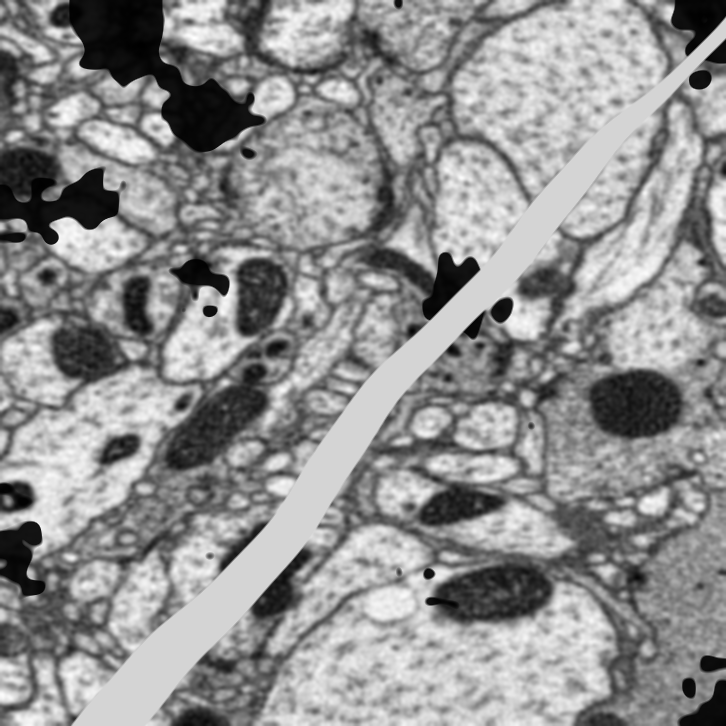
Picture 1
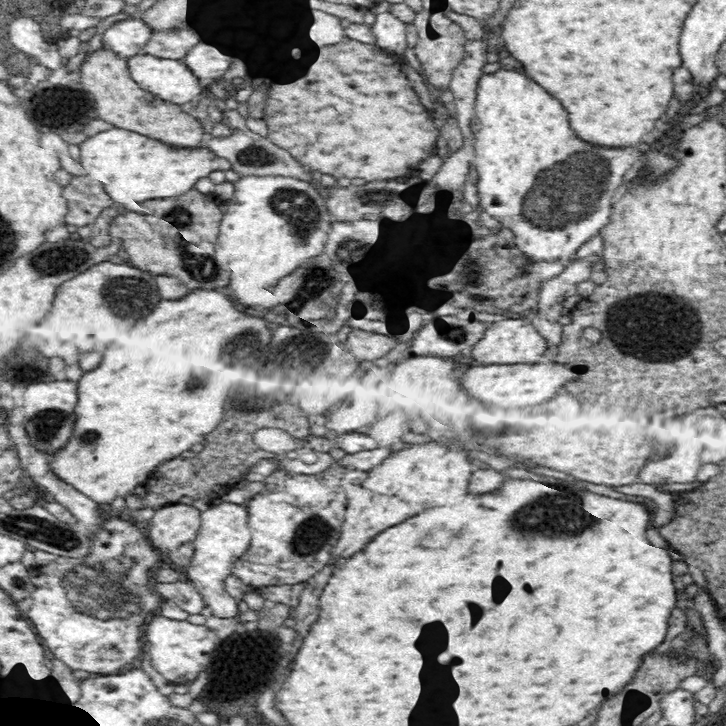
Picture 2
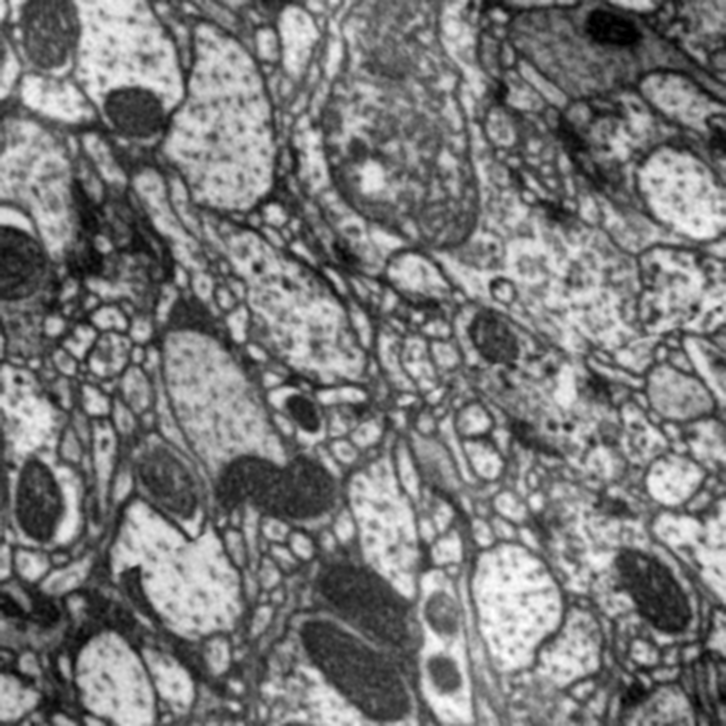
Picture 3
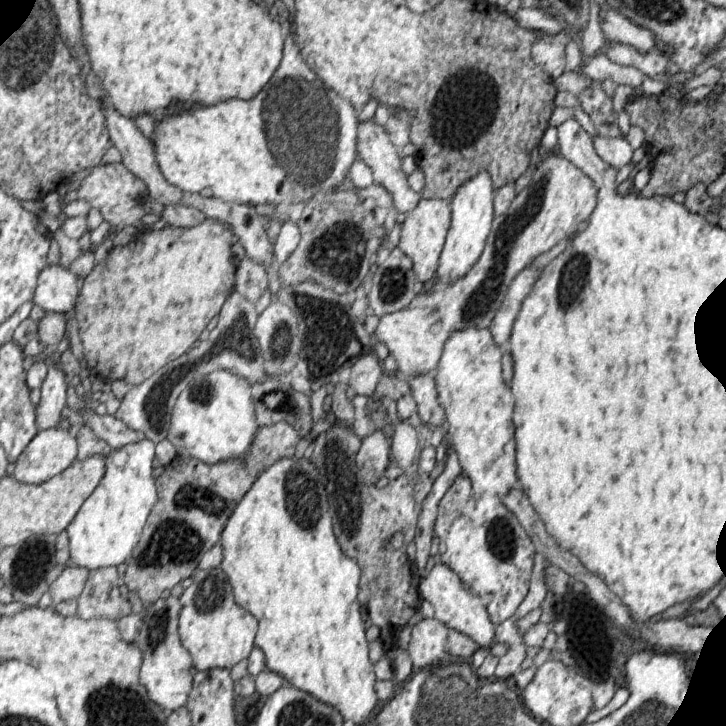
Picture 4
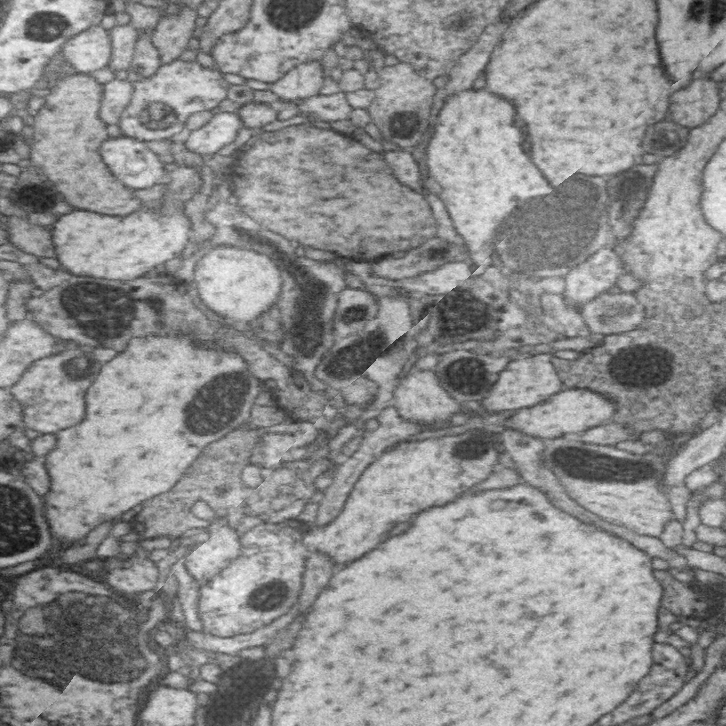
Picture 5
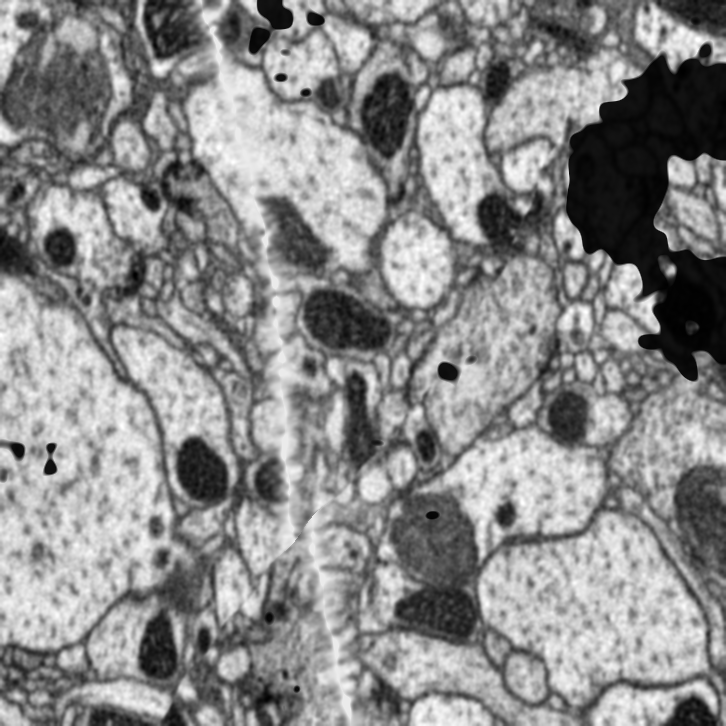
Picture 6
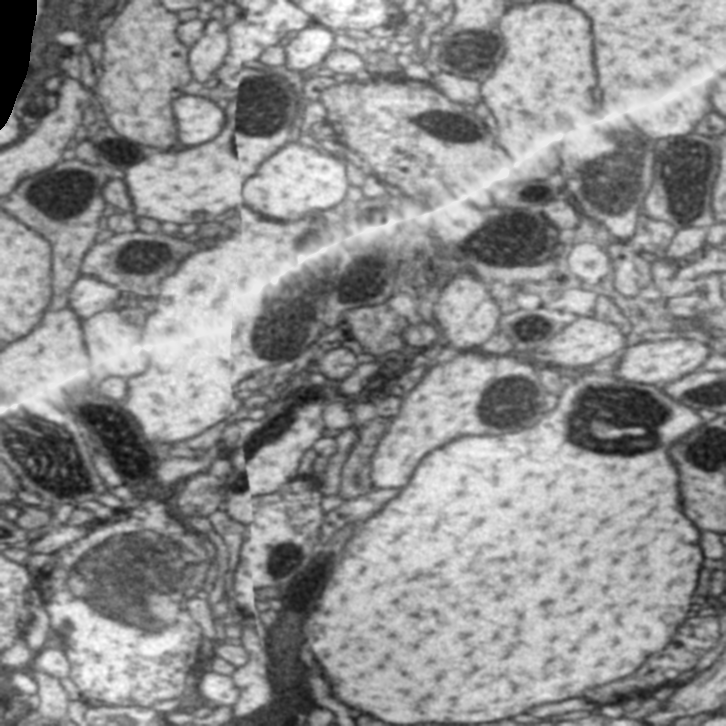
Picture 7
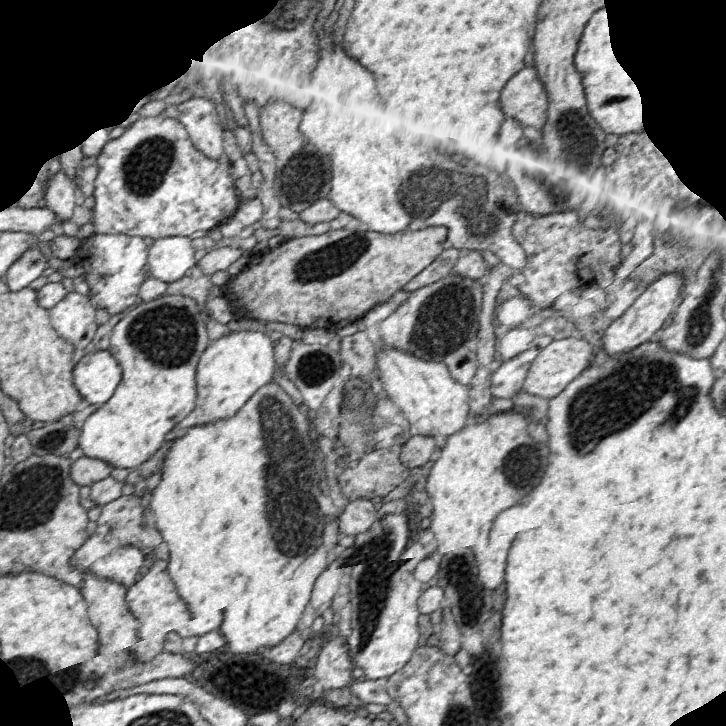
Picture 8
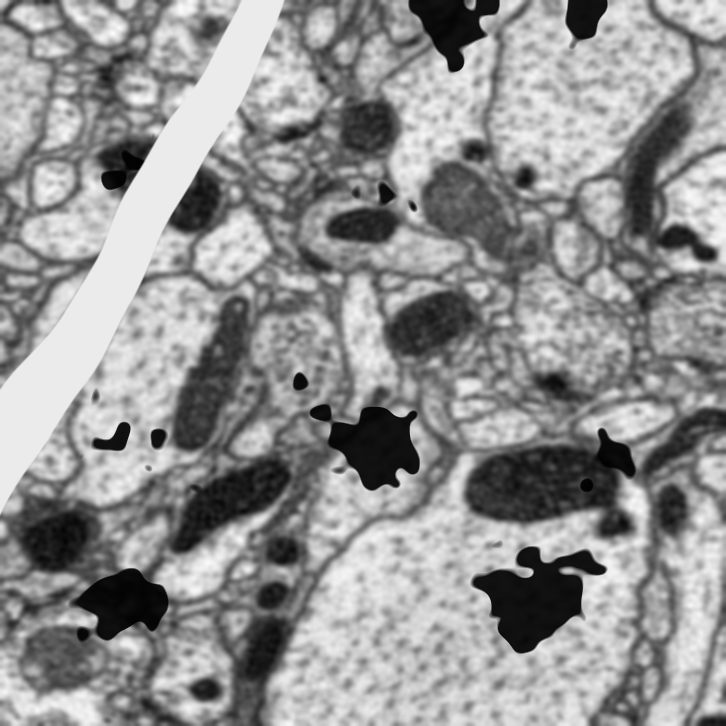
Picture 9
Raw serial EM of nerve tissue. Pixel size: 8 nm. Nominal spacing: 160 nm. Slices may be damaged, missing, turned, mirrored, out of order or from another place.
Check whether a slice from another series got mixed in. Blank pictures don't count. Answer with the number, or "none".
3

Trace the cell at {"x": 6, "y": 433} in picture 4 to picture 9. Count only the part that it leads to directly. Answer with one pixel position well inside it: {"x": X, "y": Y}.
{"x": 135, "y": 85}

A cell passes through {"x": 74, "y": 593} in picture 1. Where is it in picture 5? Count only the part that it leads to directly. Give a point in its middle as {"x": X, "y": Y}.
{"x": 137, "y": 576}

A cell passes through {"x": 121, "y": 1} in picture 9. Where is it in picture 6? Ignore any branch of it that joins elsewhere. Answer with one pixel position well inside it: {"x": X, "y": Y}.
{"x": 676, "y": 170}

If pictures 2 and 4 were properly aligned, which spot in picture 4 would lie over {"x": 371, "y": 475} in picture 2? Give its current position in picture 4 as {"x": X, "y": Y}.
{"x": 465, "y": 450}

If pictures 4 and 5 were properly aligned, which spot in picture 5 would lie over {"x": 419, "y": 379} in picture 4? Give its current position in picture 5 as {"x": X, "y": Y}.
{"x": 383, "y": 445}

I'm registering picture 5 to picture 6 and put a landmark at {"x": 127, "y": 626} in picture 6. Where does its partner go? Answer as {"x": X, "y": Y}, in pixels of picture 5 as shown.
{"x": 632, "y": 506}

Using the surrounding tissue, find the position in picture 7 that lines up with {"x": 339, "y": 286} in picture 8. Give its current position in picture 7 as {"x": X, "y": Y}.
{"x": 440, "y": 158}

